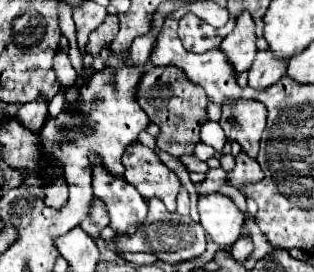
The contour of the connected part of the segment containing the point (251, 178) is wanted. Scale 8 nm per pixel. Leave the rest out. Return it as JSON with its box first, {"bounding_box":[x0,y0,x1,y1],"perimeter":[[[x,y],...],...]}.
{"bounding_box":[227,151,263,187],"perimeter":[[[241,151],[241,153],[237,155],[237,165],[235,165],[235,169],[227,175],[227,179],[229,179],[231,185],[239,187],[239,185],[243,185],[243,183],[255,183],[255,181],[263,179],[263,171],[261,171],[257,159],[247,157],[247,153]]]}

